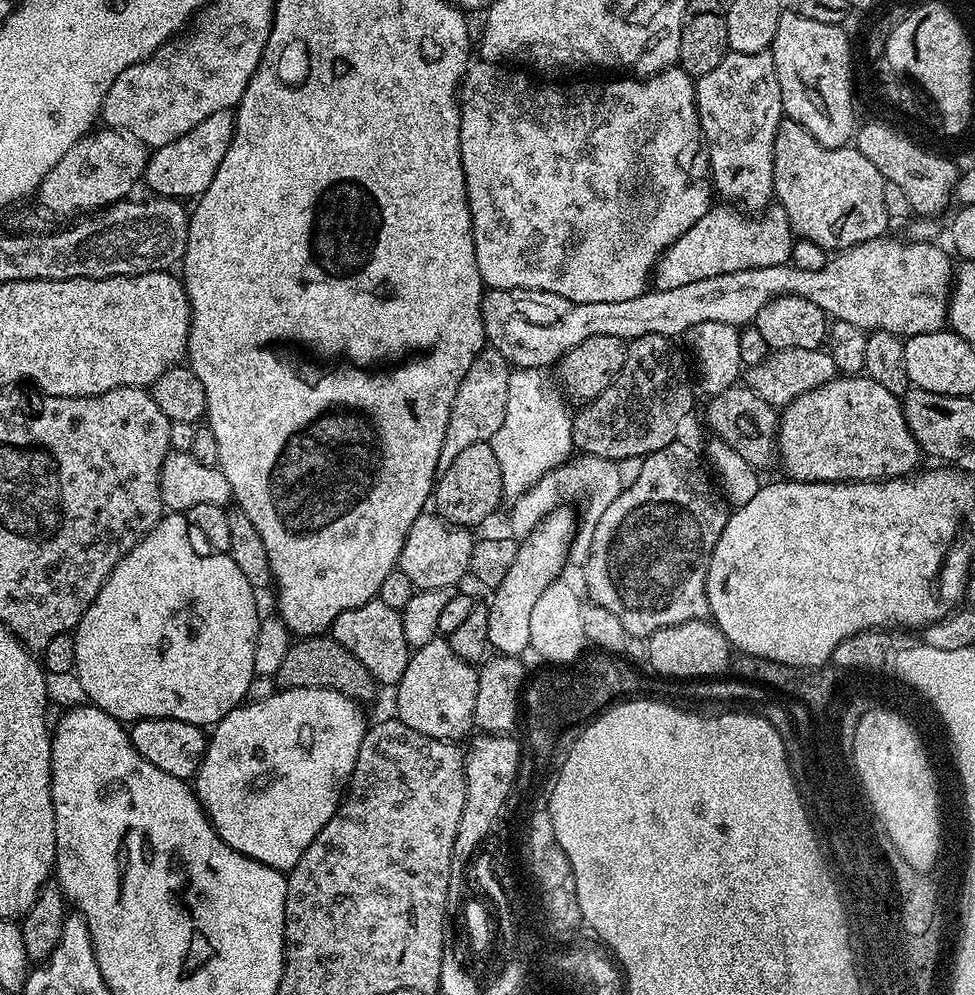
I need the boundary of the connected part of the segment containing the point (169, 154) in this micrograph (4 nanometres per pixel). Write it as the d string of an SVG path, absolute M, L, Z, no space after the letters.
M218 110L218 114L210 114L206 122L198 122L190 134L182 134L174 142L155 149L149 155L148 165L144 167L143 183L148 183L149 193L160 198L199 198L214 182L214 174L218 174L218 165L226 158L226 150L230 150L230 142L234 134L236 117L229 110Z

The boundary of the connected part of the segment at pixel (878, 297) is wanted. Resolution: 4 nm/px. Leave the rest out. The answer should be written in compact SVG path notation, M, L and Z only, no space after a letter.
M881 238L879 240L869 240L866 244L856 244L853 248L833 255L825 268L814 272L810 270L798 270L791 263L779 264L778 266L762 266L754 270L738 270L734 274L718 274L718 278L702 278L702 282L690 282L690 286L678 286L675 290L662 290L661 292L646 290L638 298L626 298L626 302L570 302L558 294L550 294L542 290L530 290L529 288L493 288L485 291L484 300L480 303L482 322L484 323L484 335L487 343L491 345L491 347L496 348L498 354L502 354L502 358L508 360L509 365L515 366L516 368L538 368L544 370L549 367L547 364L553 363L552 365L555 365L557 361L567 356L570 350L574 350L574 346L586 342L586 338L605 336L606 338L618 338L625 342L633 340L634 338L642 338L642 334L662 334L669 338L680 338L683 337L688 327L695 326L700 322L722 322L735 326L748 326L755 321L758 310L762 310L762 306L766 306L766 302L770 302L776 296L806 298L810 302L814 302L814 306L822 309L824 315L833 321L841 320L842 322L850 322L853 326L858 326L868 332L889 332L895 336L907 338L917 336L918 334L930 334L931 332L941 331L941 329L948 324L948 301L951 297L954 283L953 257L949 255L947 251L944 253L936 242L905 242L906 244L903 244L900 240L888 239L889 238Z

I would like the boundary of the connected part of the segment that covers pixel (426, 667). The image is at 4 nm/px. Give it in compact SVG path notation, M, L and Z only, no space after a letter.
M447 639L426 642L426 646L409 655L406 674L402 674L400 683L395 685L395 719L410 726L410 730L418 730L418 734L460 742L474 728L474 701L478 699L479 677L479 671L469 661L458 658L458 654L450 650Z

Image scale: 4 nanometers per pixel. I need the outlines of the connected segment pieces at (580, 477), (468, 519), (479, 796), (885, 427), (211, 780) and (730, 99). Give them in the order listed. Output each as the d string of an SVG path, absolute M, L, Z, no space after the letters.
M580 454L550 470L537 484L533 484L511 501L512 517L508 520L509 526L512 527L511 535L516 538L530 535L545 516L557 511L561 506L568 506L564 504L572 504L577 500L580 503L580 516L578 515L576 534L572 537L570 560L577 566L583 565L590 554L590 542L598 518L606 514L606 506L610 506L610 502L618 498L621 488L625 487L626 480L620 477L620 468L621 465L615 460Z
M491 443L475 444L468 449L462 450L458 458L454 458L454 463L442 473L439 473L438 479L434 485L434 511L437 516L447 520L450 524L457 524L459 528L475 529L475 524L483 522L487 516L492 516L499 506L500 500L505 499L502 490L502 469L498 467L498 457L495 456Z
M480 734L477 735L477 740L473 742L472 745L469 746L469 748L466 748L466 755L464 757L464 777L466 778L466 790L468 793L466 794L466 806L462 810L462 822L458 822L458 834L454 838L454 854L452 855L452 861L450 862L450 887L448 887L449 895L455 896L457 892L459 891L459 885L460 885L460 871L463 869L464 864L464 857L468 856L468 854L472 851L473 845L476 844L476 840L479 840L479 842L482 842L483 840L488 840L490 834L488 834L488 831L492 828L492 823L495 822L496 819L500 816L500 811L504 808L504 803L508 800L508 795L512 792L512 783L516 780L516 771L520 768L520 748L522 752L522 744L519 739L515 740L515 735L512 734Z
M840 374L836 379L826 382L821 388L810 390L794 402L790 402L779 413L778 427L776 430L776 450L778 453L778 464L785 468L787 475L793 480L801 480L803 484L838 484L841 482L855 482L858 480L895 480L901 476L911 476L921 467L922 453L914 434L910 434L910 426L906 426L904 417L904 405L901 397L896 396L886 386L878 386L870 377L863 374Z
M286 688L276 691L270 698L262 698L262 702L245 702L239 708L230 710L230 714L226 714L226 718L219 720L208 736L208 749L204 751L200 768L194 777L194 791L200 800L200 805L204 808L205 814L208 815L208 820L222 838L222 842L226 842L226 846L230 846L235 852L246 854L266 866L291 870L298 862L298 858L302 858L302 854L306 854L310 842L314 842L314 838L318 838L322 826L326 826L326 822L330 822L330 818L342 803L342 793L345 791L356 765L358 750L362 746L366 731L364 712L360 708L363 707L357 701L338 690Z
M729 50L722 58L722 62L718 62L718 66L714 66L714 70L710 70L710 74L699 77L695 81L695 86L696 113L700 119L700 135L706 145L706 168L710 173L710 184L715 195L719 199L721 196L724 199L721 201L727 202L729 205L739 206L745 213L763 213L774 200L774 134L778 134L778 126L781 120L785 119L784 107L782 106L782 90L778 86L778 74L774 70L774 58L771 51L759 52L758 54L738 54Z

